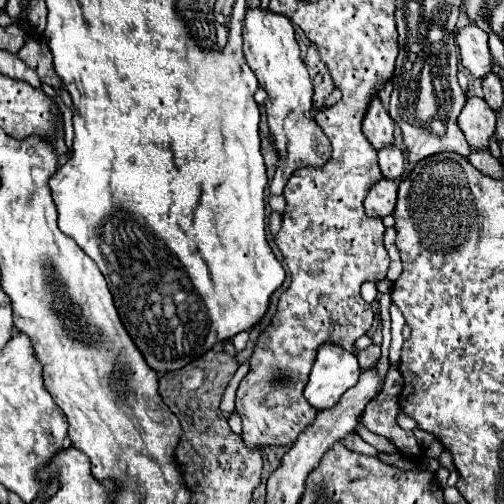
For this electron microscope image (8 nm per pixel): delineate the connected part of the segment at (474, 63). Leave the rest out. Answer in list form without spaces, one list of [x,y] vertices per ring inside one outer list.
[[[469,24],[455,34],[461,64],[475,76],[483,78],[491,70],[491,52],[487,46],[487,32]]]

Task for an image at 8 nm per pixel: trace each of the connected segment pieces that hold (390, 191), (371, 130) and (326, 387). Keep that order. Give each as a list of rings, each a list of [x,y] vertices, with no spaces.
[[[381,178],[373,188],[369,188],[365,196],[365,212],[369,216],[381,216],[385,218],[387,214],[393,214],[397,202],[397,184],[395,180],[385,180]]]
[[[375,96],[363,116],[363,134],[375,150],[381,150],[381,146],[389,146],[393,142],[393,126],[395,124],[387,114],[381,98]]]
[[[325,342],[321,344],[311,368],[309,382],[305,386],[305,398],[317,410],[331,408],[347,388],[357,384],[359,374],[361,366],[355,354],[333,342]]]

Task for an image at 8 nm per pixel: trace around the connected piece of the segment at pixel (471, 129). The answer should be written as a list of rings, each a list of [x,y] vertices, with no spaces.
[[[471,96],[459,114],[459,128],[465,132],[471,148],[483,150],[495,132],[495,112],[489,110],[489,104],[485,104],[483,98]]]

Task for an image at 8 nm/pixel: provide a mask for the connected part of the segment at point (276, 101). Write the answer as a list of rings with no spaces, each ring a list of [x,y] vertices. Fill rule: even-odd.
[[[247,8],[243,26],[243,52],[249,68],[255,72],[259,86],[265,88],[267,120],[279,150],[279,168],[269,186],[271,194],[283,192],[289,176],[297,166],[321,166],[331,156],[331,144],[313,118],[313,86],[305,62],[301,60],[299,44],[295,40],[295,28],[283,14],[275,14],[263,8]]]

